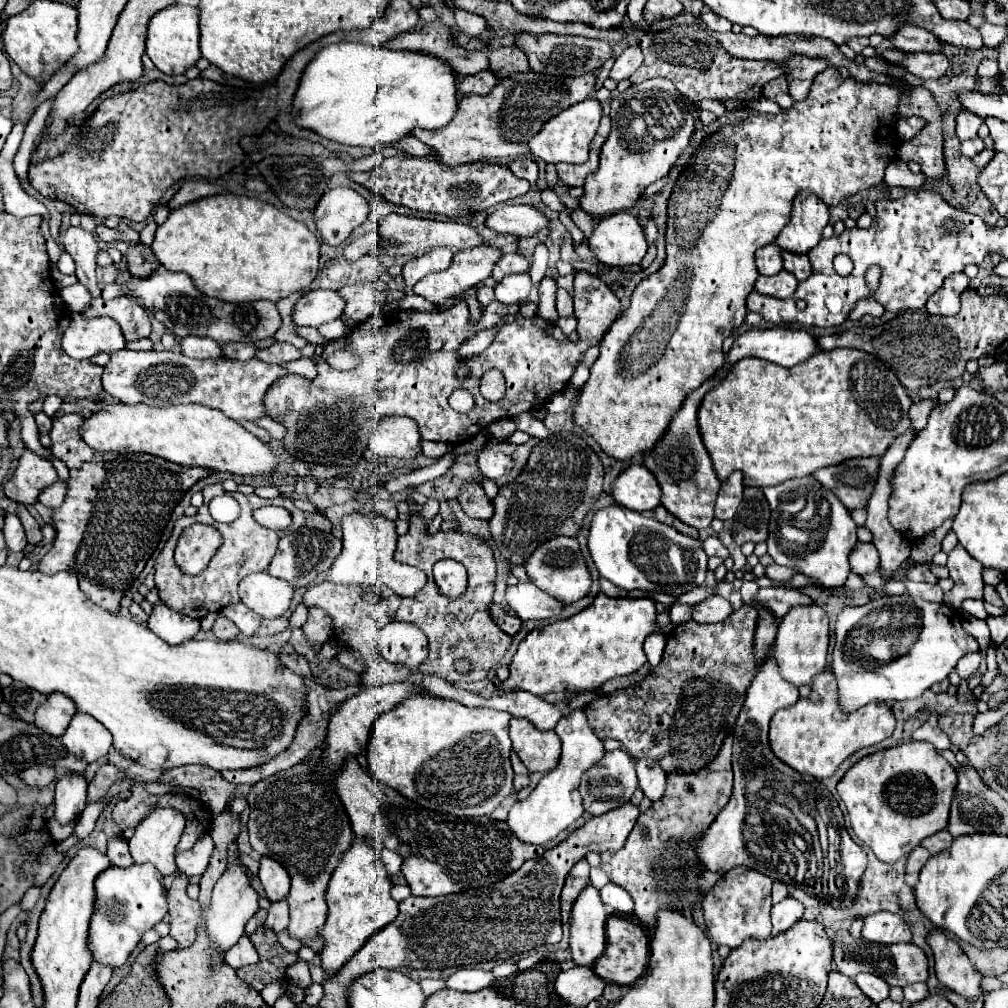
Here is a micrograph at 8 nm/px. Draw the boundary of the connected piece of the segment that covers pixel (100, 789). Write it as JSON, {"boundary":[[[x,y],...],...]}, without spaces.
{"boundary":[[[103,764],[89,784],[87,802],[91,804],[91,802],[105,798],[105,792],[111,788],[111,784],[115,784],[117,780],[123,780],[123,778],[125,778],[125,774],[121,770],[117,770],[113,764]]]}

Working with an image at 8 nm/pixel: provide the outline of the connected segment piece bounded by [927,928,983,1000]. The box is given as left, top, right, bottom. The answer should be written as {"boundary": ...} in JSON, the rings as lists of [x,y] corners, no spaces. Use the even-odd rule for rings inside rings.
{"boundary":[[[933,928],[927,936],[927,944],[933,950],[935,974],[939,982],[957,994],[975,1000],[983,992],[981,990],[983,976],[969,962],[959,942],[955,938],[949,938],[945,930]]]}

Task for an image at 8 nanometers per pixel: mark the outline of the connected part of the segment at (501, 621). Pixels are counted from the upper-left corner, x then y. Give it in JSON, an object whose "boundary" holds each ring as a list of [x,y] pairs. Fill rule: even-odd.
{"boundary":[[[511,614],[495,616],[495,620],[497,620],[497,626],[499,626],[503,632],[507,632],[509,636],[517,634],[517,632],[519,632],[519,628],[521,628],[521,620],[519,620],[517,616],[511,616]]]}

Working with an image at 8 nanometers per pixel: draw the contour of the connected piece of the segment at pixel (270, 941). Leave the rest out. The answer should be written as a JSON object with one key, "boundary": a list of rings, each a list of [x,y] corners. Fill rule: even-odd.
{"boundary":[[[265,926],[257,928],[255,946],[257,946],[259,962],[237,968],[237,976],[241,976],[241,980],[245,980],[245,984],[249,984],[249,988],[253,988],[255,992],[261,992],[267,984],[285,978],[287,966],[299,962],[299,956],[287,952],[279,944],[277,934]]]}

